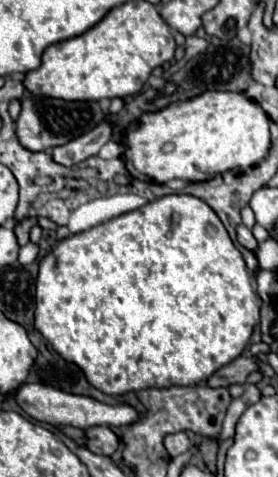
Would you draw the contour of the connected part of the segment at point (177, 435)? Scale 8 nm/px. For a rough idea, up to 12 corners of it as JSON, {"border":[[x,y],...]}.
{"border":[[184,432],[164,438],[170,458],[190,450],[192,442]]}

